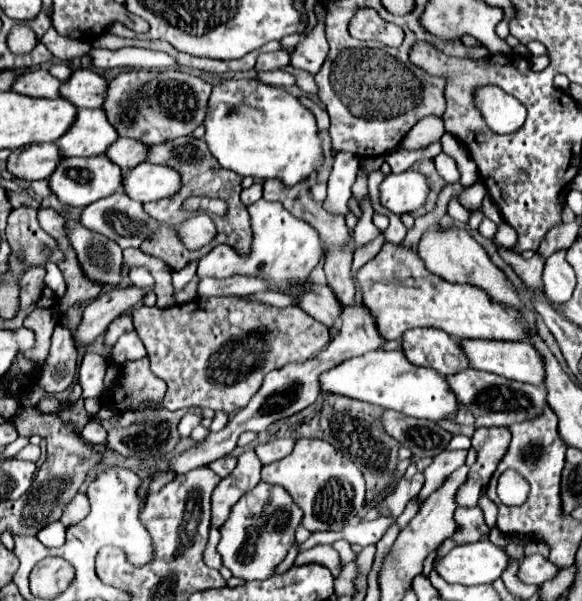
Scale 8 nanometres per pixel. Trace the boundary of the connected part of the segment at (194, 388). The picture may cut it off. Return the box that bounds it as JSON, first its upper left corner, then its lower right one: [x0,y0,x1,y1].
[133,298,329,414]

